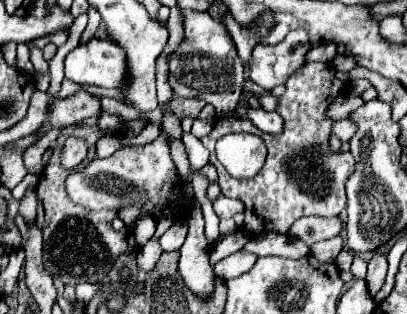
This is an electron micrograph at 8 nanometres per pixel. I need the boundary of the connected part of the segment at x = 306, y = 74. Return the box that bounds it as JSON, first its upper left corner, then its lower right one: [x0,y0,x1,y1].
[201,62,355,234]

